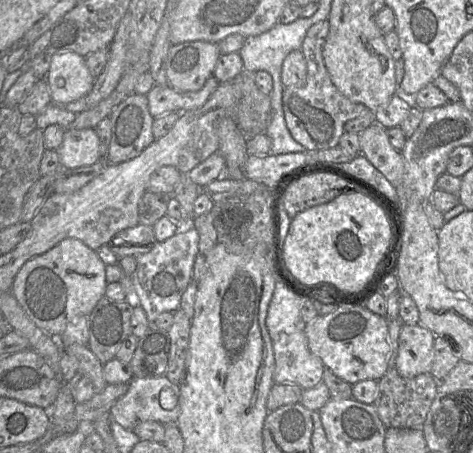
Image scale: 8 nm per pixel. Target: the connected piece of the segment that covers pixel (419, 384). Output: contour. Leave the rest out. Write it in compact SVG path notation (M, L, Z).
M388 368L378 381L378 396L373 403L384 426L400 429L422 429L431 404L438 391L438 381L430 374L420 374L414 378L404 378L397 369Z

